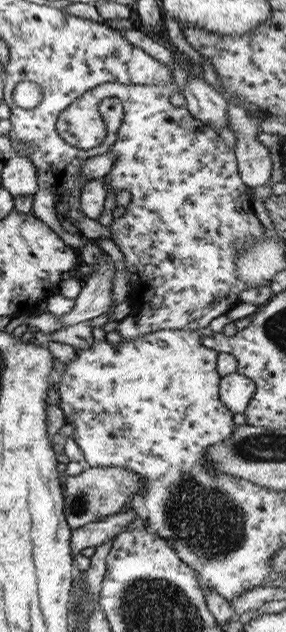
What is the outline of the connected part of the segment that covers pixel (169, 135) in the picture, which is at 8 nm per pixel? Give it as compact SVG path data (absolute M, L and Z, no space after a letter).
M173 78L169 79L162 85L140 85L140 84L119 84L119 83L103 83L97 85L95 88L84 92L79 98L76 98L69 106L66 106L57 115L54 127L59 135L59 138L67 144L75 146L81 150L89 150L97 146L105 136L105 125L97 106L103 98L115 97L121 101L123 110L123 118L120 120L120 126L116 131L115 141L108 148L108 152L115 155L115 164L111 166L111 170L104 176L105 183L109 185L109 189L117 193L125 190L131 195L131 202L125 207L124 213L118 219L113 219L111 225L108 227L111 232L111 241L115 243L118 251L123 255L125 265L125 278L127 279L127 298L126 302L129 305L131 312L128 312L117 324L114 330L117 330L122 341L131 340L138 336L143 336L147 333L152 333L158 330L190 330L195 331L197 328L205 328L213 318L226 314L233 308L239 300L239 293L248 288L236 273L236 258L238 257L238 250L234 247L237 241L243 241L243 244L252 244L253 239L261 239L265 236L265 230L256 218L258 208L250 203L245 193L244 183L238 174L236 159L234 158L234 150L228 148L217 133L203 124L200 120L194 119L185 105L173 106L169 103L169 96L178 92Z

